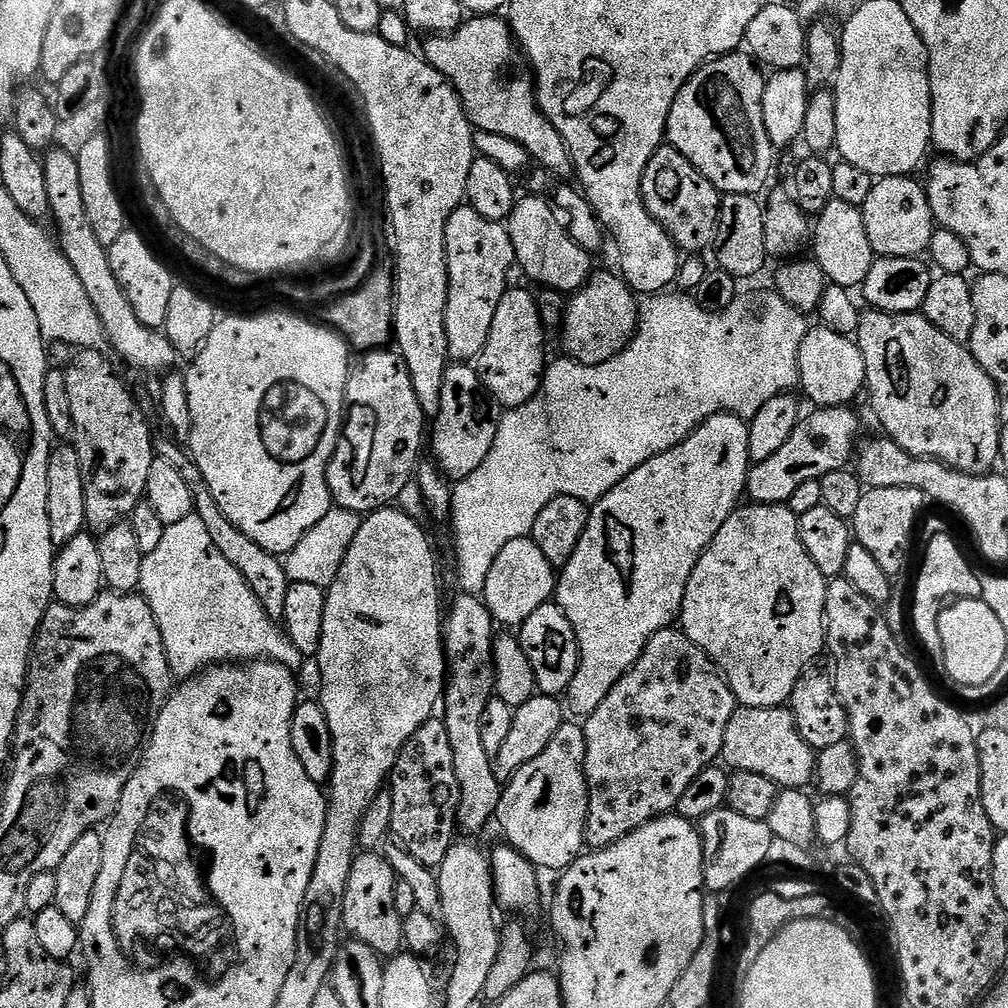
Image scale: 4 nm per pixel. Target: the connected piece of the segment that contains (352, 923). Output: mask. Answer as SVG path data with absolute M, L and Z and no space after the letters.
M364 850L357 855L346 882L343 927L351 939L361 940L382 958L397 955L404 942L404 917L398 914L394 906L396 882L396 874L385 857L372 850Z

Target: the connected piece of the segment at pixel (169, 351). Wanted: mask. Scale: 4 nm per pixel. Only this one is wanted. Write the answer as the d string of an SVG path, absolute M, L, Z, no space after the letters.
M49 151L42 163L46 174L46 198L50 198L50 216L53 221L56 219L58 247L70 266L74 266L74 274L78 274L78 282L82 282L86 298L90 298L94 310L98 310L114 352L116 348L117 354L132 368L141 368L144 372L167 373L167 368L178 360L178 354L172 349L172 343L163 331L147 328L142 322L138 322L134 308L120 289L118 278L114 278L114 270L110 270L108 250L102 246L102 242L98 242L98 238L94 238L90 218L86 218L86 205L82 202L82 178L78 178L76 157L71 151L56 151Z

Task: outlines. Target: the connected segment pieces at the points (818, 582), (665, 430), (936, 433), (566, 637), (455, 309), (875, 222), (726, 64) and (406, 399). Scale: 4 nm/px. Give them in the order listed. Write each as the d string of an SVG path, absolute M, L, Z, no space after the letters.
M752 502L749 505L749 508L737 507L736 511L730 513L728 520L718 530L716 537L704 549L700 561L694 566L694 570L688 579L678 620L682 625L682 631L705 652L708 659L716 665L724 679L728 681L728 689L736 696L737 705L746 708L779 708L791 701L792 691L798 682L798 678L808 669L808 665L819 657L816 655L825 651L826 621L824 611L826 610L829 581L822 574L822 570L818 570L818 566L814 566L810 554L806 554L806 550L800 541L800 521L789 510L787 503L757 504Z
M657 294L643 301L640 308L640 321L636 323L636 336L621 352L614 358L610 358L601 364L589 364L581 367L580 372L572 372L574 364L571 359L556 360L547 365L544 370L544 381L540 384L540 389L534 394L530 402L526 402L520 408L507 409L499 417L496 426L496 437L494 446L490 454L486 454L486 462L474 470L465 480L455 481L452 489L452 536L456 539L456 576L460 579L460 584L465 593L470 596L483 597L486 578L490 574L490 566L494 566L494 558L506 546L506 542L523 540L531 537L532 527L542 514L542 510L555 496L569 496L578 498L585 502L595 502L611 490L618 486L638 466L642 466L650 458L678 446L688 437L694 429L709 420L710 417L718 415L719 412L731 412L733 416L740 417L741 420L751 421L753 416L770 402L770 398L785 395L789 390L797 387L800 371L798 370L798 350L802 350L802 338L806 338L810 327L809 317L805 313L799 312L794 306L790 306L778 294L771 294L761 302L760 308L755 308L750 301L738 298L725 312L708 312L703 306L697 304L691 295L688 296L668 296L672 294Z
M865 311L861 315L855 339L859 343L862 358L866 362L866 378L868 379L866 392L867 395L872 395L872 408L876 411L881 426L884 427L883 435L887 439L893 440L895 444L902 446L902 450L906 450L910 454L928 456L932 460L943 460L949 468L957 468L960 472L988 474L995 469L992 467L997 467L1000 458L1000 394L996 383L981 370L971 351L965 345L960 344L946 334L942 334L942 330L933 326L924 315L914 312Z
M549 602L538 606L538 610L520 625L518 639L536 675L537 689L545 696L563 697L580 665L580 647L574 626L570 626L570 618L566 618L560 605Z
M461 206L450 214L446 222L446 242L444 249L448 255L448 301L444 325L446 326L446 342L448 355L456 362L472 362L479 357L486 346L486 338L490 334L490 325L494 323L494 310L498 310L498 302L502 302L502 294L508 291L508 271L516 264L516 255L512 239L507 227L501 221L487 220L471 206Z
M882 176L873 183L869 197L866 198L862 211L866 222L866 238L870 238L870 246L877 257L883 258L920 258L930 246L930 238L934 231L934 221L928 194L923 183L920 184L912 176Z
M740 55L718 56L697 68L672 103L666 140L721 194L756 196L772 176L774 155L762 118L766 76L751 55Z
M377 350L367 353L360 365L351 369L348 391L344 393L346 405L346 444L352 447L352 477L334 492L334 500L348 512L367 514L377 508L389 507L399 501L402 490L413 483L416 469L421 463L420 447L426 444L426 417L414 394L414 382L410 382L410 370L403 356L396 350Z

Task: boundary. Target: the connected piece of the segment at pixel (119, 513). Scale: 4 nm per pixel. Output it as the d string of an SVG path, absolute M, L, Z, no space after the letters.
M80 350L73 356L64 377L70 394L74 447L82 466L86 524L99 534L131 517L145 499L154 459L152 432L136 404L133 389L116 377L105 353Z

